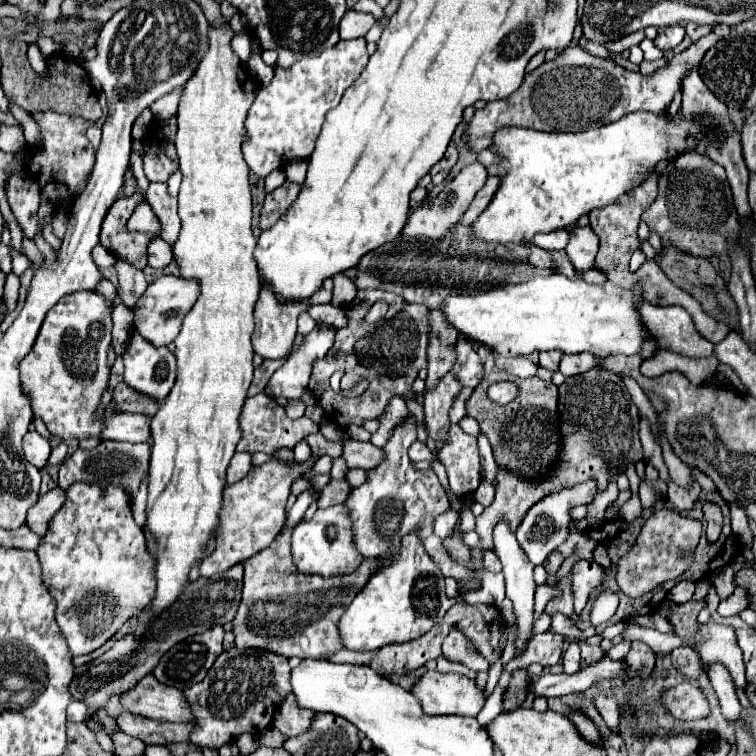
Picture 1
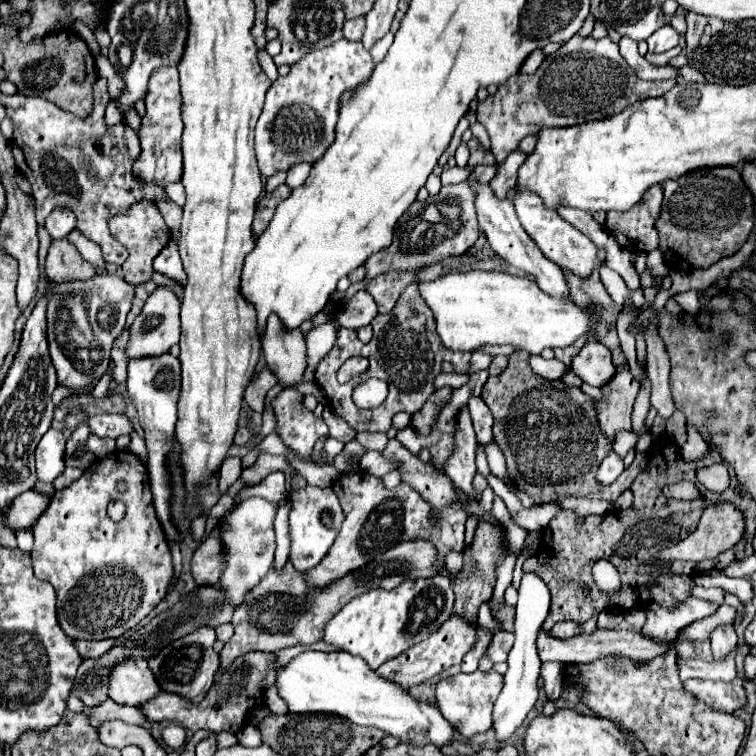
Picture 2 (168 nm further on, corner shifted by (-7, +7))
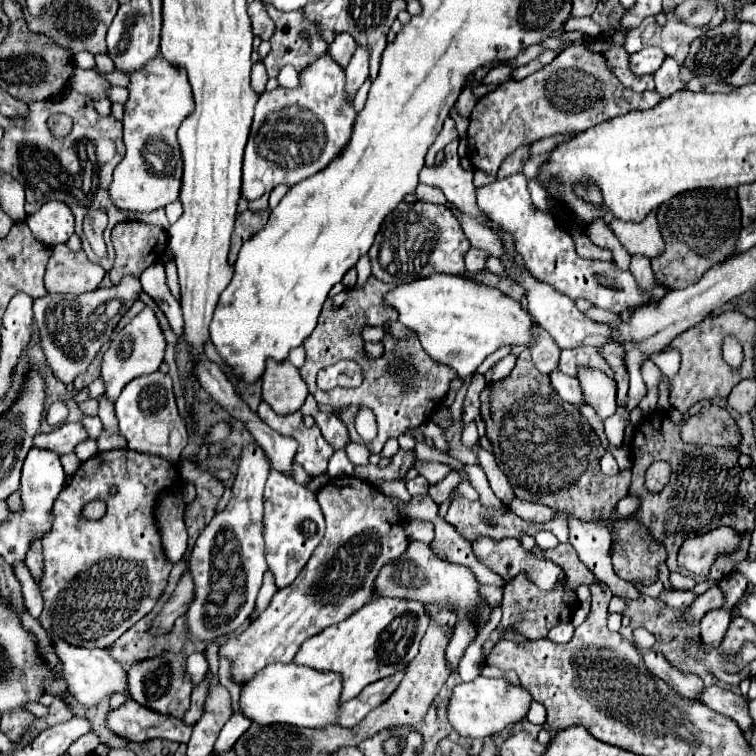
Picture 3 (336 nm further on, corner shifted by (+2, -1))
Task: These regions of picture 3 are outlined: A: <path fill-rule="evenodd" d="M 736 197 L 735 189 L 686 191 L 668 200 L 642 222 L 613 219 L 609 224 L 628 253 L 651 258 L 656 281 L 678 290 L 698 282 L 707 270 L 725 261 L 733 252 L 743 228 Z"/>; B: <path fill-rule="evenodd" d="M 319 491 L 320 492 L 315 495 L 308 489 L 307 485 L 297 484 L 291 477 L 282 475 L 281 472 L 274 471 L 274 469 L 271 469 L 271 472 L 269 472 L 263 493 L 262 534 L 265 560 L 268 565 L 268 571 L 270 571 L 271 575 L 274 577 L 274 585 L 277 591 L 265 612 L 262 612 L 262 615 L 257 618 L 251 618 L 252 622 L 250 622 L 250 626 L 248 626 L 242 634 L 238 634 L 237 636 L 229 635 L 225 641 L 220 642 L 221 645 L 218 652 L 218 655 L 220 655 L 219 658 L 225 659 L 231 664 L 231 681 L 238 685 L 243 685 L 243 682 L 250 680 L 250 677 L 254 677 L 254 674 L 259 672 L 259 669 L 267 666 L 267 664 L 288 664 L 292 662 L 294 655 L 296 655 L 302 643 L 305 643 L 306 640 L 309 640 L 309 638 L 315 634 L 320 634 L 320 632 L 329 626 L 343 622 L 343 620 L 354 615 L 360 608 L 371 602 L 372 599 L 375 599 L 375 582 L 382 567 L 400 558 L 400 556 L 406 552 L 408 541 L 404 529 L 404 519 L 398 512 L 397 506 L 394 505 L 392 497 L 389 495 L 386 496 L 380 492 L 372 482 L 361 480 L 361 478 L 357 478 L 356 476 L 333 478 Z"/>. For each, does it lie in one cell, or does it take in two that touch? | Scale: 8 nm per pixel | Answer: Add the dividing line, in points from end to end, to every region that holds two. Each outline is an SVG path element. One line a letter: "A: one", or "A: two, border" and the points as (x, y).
A: two, border (656, 212), (656, 220), (664, 243), (664, 251), (651, 259)
B: two, border (316, 494), (317, 503), (324, 518), (324, 532), (321, 540), (293, 581), (277, 589)

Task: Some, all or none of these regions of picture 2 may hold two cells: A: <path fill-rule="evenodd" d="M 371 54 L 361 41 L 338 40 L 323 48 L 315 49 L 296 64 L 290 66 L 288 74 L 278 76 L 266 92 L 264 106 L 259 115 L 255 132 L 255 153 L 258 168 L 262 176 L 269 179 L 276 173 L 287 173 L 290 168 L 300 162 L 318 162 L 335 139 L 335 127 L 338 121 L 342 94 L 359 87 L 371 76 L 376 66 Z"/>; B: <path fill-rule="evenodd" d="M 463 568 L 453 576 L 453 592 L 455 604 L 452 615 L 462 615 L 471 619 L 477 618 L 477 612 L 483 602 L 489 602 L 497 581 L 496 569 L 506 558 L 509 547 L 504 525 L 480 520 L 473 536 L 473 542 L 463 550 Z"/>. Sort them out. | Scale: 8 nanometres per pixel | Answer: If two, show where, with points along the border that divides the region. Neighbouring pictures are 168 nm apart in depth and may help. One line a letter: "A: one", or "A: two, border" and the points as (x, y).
A: one
B: one

